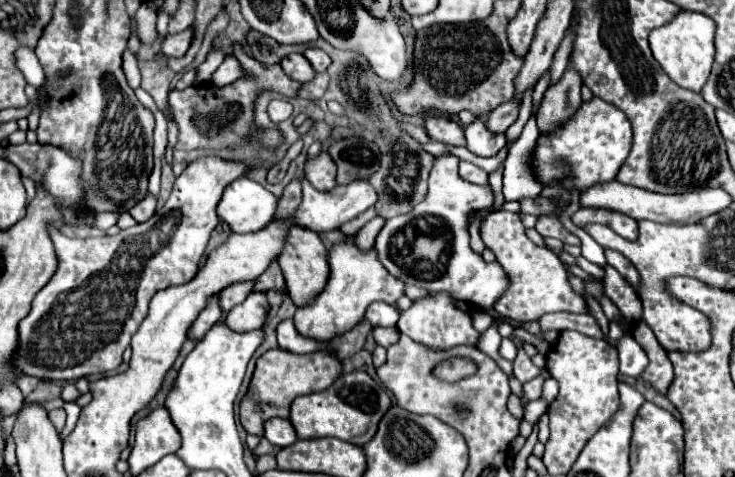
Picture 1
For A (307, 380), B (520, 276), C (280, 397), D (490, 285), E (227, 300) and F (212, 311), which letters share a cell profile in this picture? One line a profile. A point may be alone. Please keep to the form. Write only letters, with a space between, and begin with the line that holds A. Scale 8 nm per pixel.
A C
B
D
E
F

